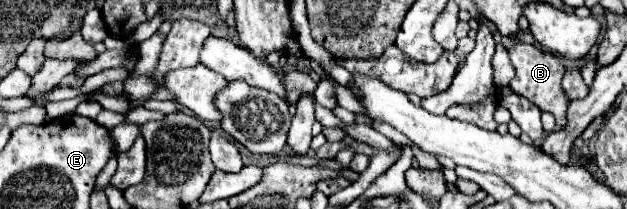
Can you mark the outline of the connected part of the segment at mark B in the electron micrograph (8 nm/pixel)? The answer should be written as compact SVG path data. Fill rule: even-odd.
M517 42L515 46L511 46L509 56L511 56L511 64L513 64L515 72L517 72L515 78L509 82L509 88L515 94L521 94L527 100L531 100L541 110L551 112L555 116L555 120L557 120L557 128L563 128L567 124L569 98L565 96L565 92L561 88L561 78L565 74L565 66L563 66L561 58L557 54L543 52L543 50L535 48L533 44L523 44L523 42Z

